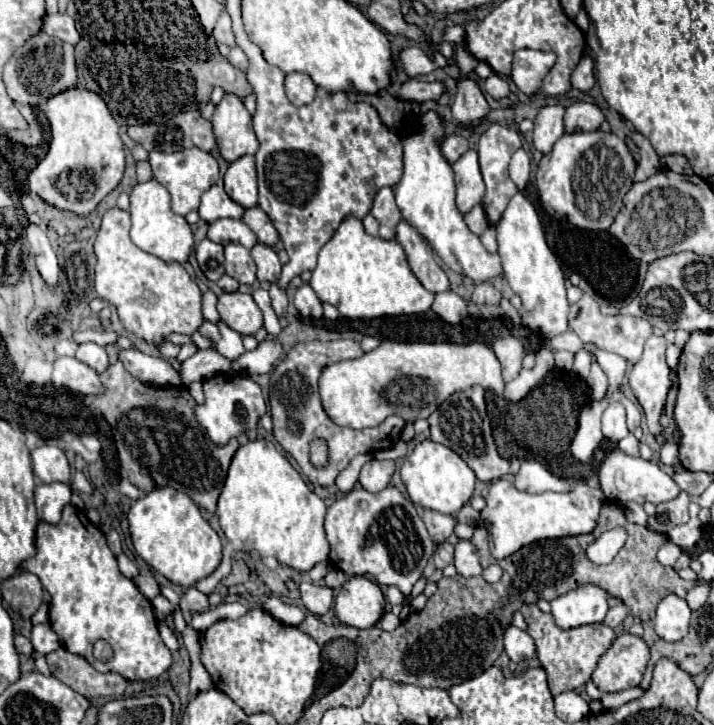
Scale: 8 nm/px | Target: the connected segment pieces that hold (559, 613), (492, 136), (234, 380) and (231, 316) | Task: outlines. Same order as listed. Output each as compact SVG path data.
M582 584L552 604L552 616L560 628L576 628L580 624L602 622L608 612L608 592L598 584Z
M498 122L490 124L490 128L486 132L482 132L480 142L478 142L478 154L480 154L480 170L486 182L486 196L482 198L482 206L486 212L486 218L490 224L498 224L498 220L502 218L504 208L508 206L510 198L518 192L516 184L510 180L508 176L508 164L512 154L522 146L520 142L520 134L516 130L510 130L508 126L502 126Z
M218 374L210 380L204 380L204 394L206 402L202 406L196 406L194 414L198 416L198 422L204 426L204 430L216 444L224 444L226 440L242 434L244 430L256 428L260 416L266 413L262 390L258 382L254 382L250 376Z
M222 292L218 296L220 318L238 334L256 334L262 328L262 312L244 292Z

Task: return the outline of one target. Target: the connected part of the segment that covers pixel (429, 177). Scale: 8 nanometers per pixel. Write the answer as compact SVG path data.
M436 110L420 114L416 132L402 138L404 172L400 182L394 186L396 204L402 212L402 218L408 220L426 238L426 242L440 254L440 258L446 262L448 268L452 268L458 274L464 272L468 278L472 278L474 268L474 278L478 282L484 282L502 272L500 256L486 252L480 238L466 226L464 216L456 208L454 170L452 164L442 154L444 138L446 138L444 120Z

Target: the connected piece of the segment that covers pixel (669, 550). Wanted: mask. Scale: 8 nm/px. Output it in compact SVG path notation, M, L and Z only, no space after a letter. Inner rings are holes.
M669 541L659 549L657 559L665 566L673 566L681 553L681 549L673 542Z

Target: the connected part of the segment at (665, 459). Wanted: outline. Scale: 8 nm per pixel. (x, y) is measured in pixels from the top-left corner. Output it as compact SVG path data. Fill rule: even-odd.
M662 444L660 446L660 460L664 466L676 466L678 464L678 446L676 444Z

